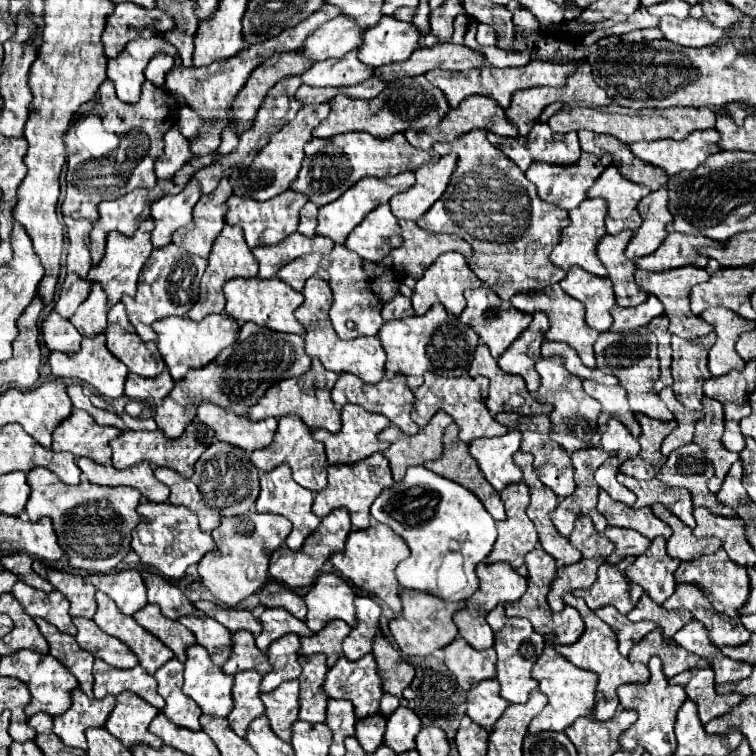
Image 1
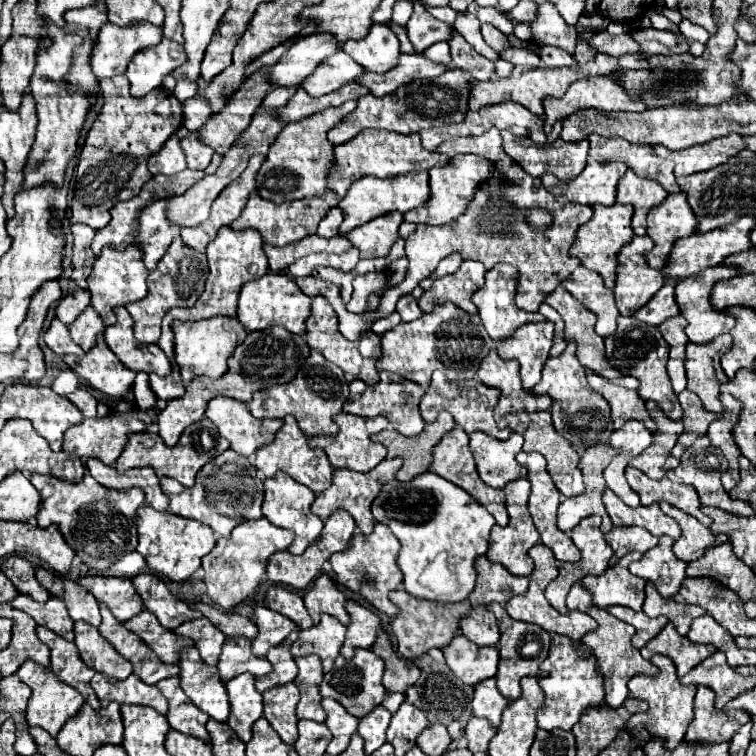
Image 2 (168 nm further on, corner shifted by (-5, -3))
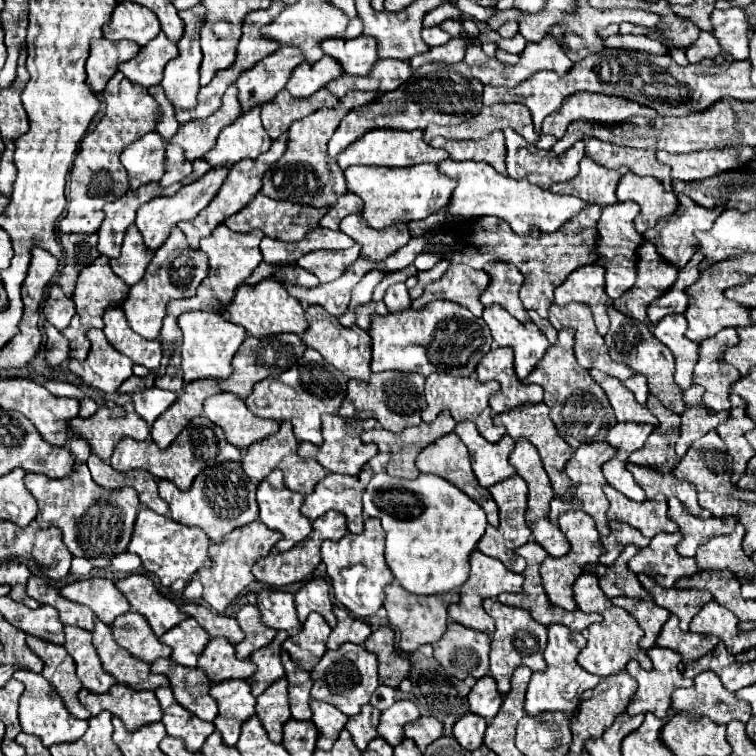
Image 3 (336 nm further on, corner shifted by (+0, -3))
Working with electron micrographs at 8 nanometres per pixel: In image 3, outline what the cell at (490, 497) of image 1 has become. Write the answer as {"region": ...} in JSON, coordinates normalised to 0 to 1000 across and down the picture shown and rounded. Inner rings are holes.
{"region":[[[597,571],[597,574],[586,577],[586,579],[581,579],[578,585],[567,587],[565,593],[560,593],[557,601],[552,603],[552,619],[554,619],[557,624],[565,624],[565,627],[578,627],[578,630],[594,635],[597,640],[602,640],[607,648],[612,648],[623,661],[628,661],[628,664],[644,677],[647,693],[657,698],[657,693],[660,693],[660,672],[657,672],[652,656],[647,653],[647,648],[639,646],[639,643],[631,638],[631,632],[628,632],[628,627],[626,627],[626,622],[623,622],[620,598],[618,598],[615,587],[610,585],[610,579],[607,579],[602,571]]]}

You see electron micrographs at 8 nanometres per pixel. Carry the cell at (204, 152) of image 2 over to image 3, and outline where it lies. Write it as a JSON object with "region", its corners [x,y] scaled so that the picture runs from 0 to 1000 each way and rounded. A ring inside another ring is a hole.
{"region":[[[221,198],[221,225],[213,235],[213,246],[224,246],[231,241],[239,241],[255,228],[255,214],[245,212],[245,204],[239,198]]]}

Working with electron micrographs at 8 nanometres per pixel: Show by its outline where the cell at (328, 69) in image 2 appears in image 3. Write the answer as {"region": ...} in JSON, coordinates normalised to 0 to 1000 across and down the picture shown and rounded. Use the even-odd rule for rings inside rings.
{"region":[[[427,74],[414,85],[409,82],[396,85],[388,93],[385,106],[380,108],[380,119],[393,130],[406,130],[406,127],[414,127],[414,122],[430,116],[438,106],[448,103],[451,98],[454,98],[451,85],[446,85],[443,79],[435,79],[435,74]]]}

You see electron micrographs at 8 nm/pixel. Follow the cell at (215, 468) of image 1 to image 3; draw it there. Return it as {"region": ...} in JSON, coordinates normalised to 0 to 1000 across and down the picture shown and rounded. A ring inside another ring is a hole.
{"region":[[[298,611],[282,619],[271,619],[255,635],[247,651],[234,648],[224,635],[210,635],[210,656],[224,667],[226,685],[247,696],[269,698],[282,720],[292,717],[311,698],[324,696],[343,685],[337,651],[340,651],[340,640],[329,635],[329,630],[324,630],[316,611]]]}

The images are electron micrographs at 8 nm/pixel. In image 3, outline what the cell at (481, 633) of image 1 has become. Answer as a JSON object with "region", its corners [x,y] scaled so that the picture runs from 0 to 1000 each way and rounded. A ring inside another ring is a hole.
{"region":[[[628,728],[623,733],[623,759],[620,767],[610,775],[610,796],[594,802],[594,817],[599,823],[610,823],[610,828],[623,831],[623,833],[634,833],[642,836],[644,841],[649,841],[655,836],[655,825],[652,820],[642,812],[639,807],[639,794],[642,791],[657,791],[663,783],[689,783],[692,778],[692,759],[681,759],[676,754],[671,754],[660,741],[636,733],[634,728]]]}

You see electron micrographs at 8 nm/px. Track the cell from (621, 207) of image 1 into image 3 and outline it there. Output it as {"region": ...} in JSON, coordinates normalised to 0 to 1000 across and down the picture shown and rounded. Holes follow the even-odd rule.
{"region":[[[829,228],[816,246],[816,265],[837,265],[845,270],[845,286],[840,302],[845,310],[864,302],[866,294],[877,286],[885,286],[896,275],[896,262],[890,254],[882,254],[877,243],[864,233],[843,233]]]}

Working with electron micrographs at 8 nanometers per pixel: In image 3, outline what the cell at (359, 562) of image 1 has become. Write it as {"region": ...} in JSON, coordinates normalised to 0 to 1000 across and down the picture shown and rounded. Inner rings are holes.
{"region":[[[488,685],[483,690],[480,706],[459,706],[456,712],[425,720],[425,735],[433,749],[433,762],[438,765],[443,791],[464,807],[472,817],[496,815],[509,794],[509,775],[520,770],[520,759],[509,743],[509,704],[501,688]]]}

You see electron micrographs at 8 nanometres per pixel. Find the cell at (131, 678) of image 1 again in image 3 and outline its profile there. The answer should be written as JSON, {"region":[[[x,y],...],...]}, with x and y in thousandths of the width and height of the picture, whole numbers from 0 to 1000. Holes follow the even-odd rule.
{"region":[[[152,905],[139,918],[123,918],[118,913],[104,915],[107,929],[128,947],[136,939],[144,939],[149,947],[157,947],[171,966],[179,966],[197,955],[213,952],[213,934],[202,915],[181,915],[168,905]]]}

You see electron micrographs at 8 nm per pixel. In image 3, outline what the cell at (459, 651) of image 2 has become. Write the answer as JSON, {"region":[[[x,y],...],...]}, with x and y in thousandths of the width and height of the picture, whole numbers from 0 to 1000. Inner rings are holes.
{"region":[[[597,823],[589,841],[573,852],[575,873],[602,897],[636,897],[647,892],[647,841]]]}

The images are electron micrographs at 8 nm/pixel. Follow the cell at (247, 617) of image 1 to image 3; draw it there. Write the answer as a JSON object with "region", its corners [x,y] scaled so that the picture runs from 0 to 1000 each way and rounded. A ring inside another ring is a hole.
{"region":[[[242,799],[239,807],[247,810],[253,817],[258,817],[276,836],[276,841],[298,841],[306,852],[316,852],[324,841],[311,817],[284,812],[282,807],[263,799]]]}

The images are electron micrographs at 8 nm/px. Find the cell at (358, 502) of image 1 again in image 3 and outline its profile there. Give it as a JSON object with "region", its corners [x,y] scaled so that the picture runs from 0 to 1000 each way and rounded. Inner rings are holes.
{"region":[[[485,614],[478,622],[478,643],[472,630],[456,630],[456,627],[433,627],[419,646],[403,656],[403,664],[398,669],[401,683],[409,688],[422,685],[433,675],[446,675],[459,683],[459,698],[467,706],[480,704],[480,669],[478,669],[478,656],[491,635],[491,630],[499,627],[499,622]]]}

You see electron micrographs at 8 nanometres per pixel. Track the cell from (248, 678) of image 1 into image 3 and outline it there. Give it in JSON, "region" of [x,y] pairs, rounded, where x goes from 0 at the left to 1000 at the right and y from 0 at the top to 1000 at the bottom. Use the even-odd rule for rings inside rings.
{"region":[[[298,899],[276,915],[290,931],[290,947],[284,963],[292,968],[295,981],[311,987],[319,971],[319,958],[337,947],[337,921],[332,918],[327,899]]]}

